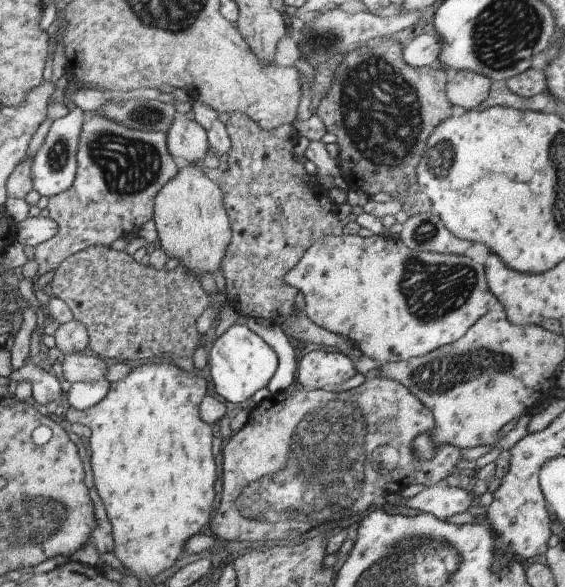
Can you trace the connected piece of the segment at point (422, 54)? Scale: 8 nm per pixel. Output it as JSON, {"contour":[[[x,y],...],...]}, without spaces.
{"contour":[[[434,31],[432,34],[415,35],[405,40],[404,58],[413,67],[429,67],[437,64],[441,53],[442,39]]]}

